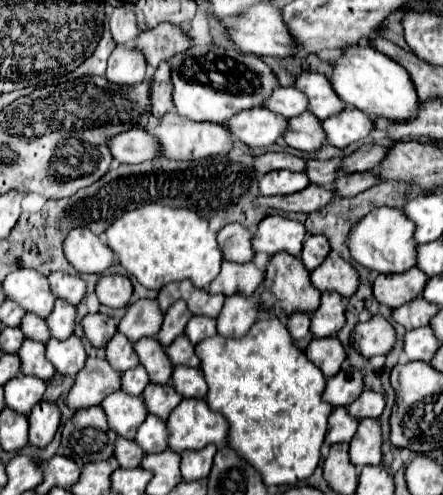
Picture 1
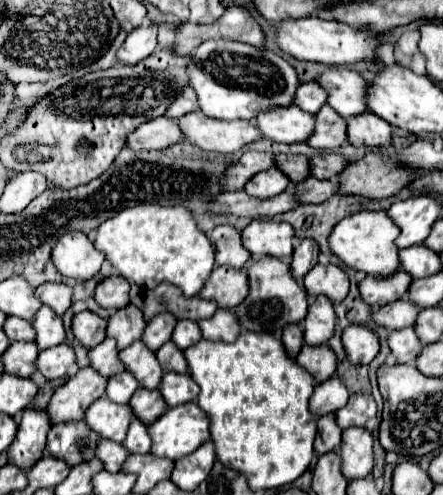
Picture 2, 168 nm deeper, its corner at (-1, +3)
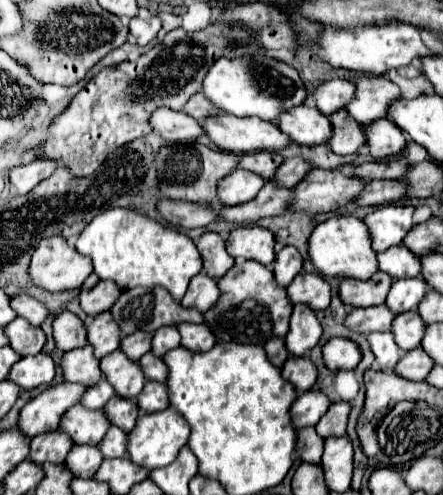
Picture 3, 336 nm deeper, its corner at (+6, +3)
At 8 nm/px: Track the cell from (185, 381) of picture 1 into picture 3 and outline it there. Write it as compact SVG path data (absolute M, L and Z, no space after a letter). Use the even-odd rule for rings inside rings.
M146 381L144 389L136 397L136 405L138 405L140 413L156 413L156 411L166 409L170 405L166 385L156 383L156 381Z

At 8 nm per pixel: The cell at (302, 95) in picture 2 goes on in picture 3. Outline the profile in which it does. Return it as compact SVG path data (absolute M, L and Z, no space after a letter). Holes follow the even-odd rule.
M332 79L316 87L316 91L310 97L310 103L314 103L324 115L332 115L344 109L354 99L354 95L356 95L356 85L352 81Z

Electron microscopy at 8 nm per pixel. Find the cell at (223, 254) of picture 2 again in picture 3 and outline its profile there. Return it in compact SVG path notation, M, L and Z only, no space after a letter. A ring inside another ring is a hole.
M204 233L196 247L202 255L204 271L214 279L220 279L222 275L226 275L226 271L234 265L234 259L228 255L226 243L218 233Z

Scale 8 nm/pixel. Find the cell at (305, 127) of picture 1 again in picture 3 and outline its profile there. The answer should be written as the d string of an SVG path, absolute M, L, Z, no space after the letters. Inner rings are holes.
M346 109L338 111L336 115L330 115L332 127L334 127L334 135L328 141L328 145L332 147L334 153L338 155L350 155L356 153L360 147L364 147L364 131L360 131L360 123L356 123L356 119L352 119L348 115Z

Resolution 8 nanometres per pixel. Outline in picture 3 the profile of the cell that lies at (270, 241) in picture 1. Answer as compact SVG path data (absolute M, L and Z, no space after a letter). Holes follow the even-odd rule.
M258 225L238 227L230 233L226 241L226 251L234 259L252 259L262 263L264 267L272 267L274 263L274 235L268 229L262 229Z

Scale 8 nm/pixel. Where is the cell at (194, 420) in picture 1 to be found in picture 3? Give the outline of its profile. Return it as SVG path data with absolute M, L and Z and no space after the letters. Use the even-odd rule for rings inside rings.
M172 407L160 411L160 413L146 413L140 415L136 421L136 427L128 433L128 457L132 463L148 469L158 469L168 463L172 463L178 455L178 451L186 445L190 437L190 427L180 413L176 413Z

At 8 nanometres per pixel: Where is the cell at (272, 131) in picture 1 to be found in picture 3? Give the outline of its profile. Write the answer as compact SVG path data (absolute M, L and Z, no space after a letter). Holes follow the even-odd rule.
M308 105L292 107L292 111L278 117L278 125L298 145L324 145L332 137L332 123L328 115L324 117L324 113Z

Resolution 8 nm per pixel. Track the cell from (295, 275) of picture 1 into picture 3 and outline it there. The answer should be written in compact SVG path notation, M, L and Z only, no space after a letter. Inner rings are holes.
M238 261L234 267L218 281L220 299L204 313L204 323L212 329L218 343L244 343L244 345L264 345L272 337L284 337L288 333L288 323L292 315L292 303L288 301L286 289L274 281L268 267L256 261Z

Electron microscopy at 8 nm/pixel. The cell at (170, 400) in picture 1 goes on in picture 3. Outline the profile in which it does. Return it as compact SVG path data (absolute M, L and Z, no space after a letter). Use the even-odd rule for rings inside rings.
M112 397L104 405L104 413L108 415L108 421L112 425L120 427L126 433L130 433L134 429L136 419L138 419L138 407L136 407L136 403L128 401L128 399L120 399L120 397Z

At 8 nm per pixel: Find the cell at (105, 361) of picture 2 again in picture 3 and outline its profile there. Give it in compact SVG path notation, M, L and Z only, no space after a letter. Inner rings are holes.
M78 347L74 351L68 351L60 359L60 369L64 381L70 383L80 383L84 387L92 387L100 381L100 365L98 359L92 353L92 347Z

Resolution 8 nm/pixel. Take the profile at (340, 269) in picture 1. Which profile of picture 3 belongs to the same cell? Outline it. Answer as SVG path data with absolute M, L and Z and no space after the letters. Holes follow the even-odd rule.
M300 273L288 285L288 299L296 305L308 305L312 311L326 309L330 305L330 285L318 273Z

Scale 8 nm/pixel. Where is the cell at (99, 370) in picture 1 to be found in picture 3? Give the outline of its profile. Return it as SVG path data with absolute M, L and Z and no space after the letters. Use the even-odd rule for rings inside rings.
M60 383L48 387L22 407L16 427L20 429L20 433L24 433L24 437L30 439L40 433L56 431L64 411L76 405L84 391L86 387L80 383Z

